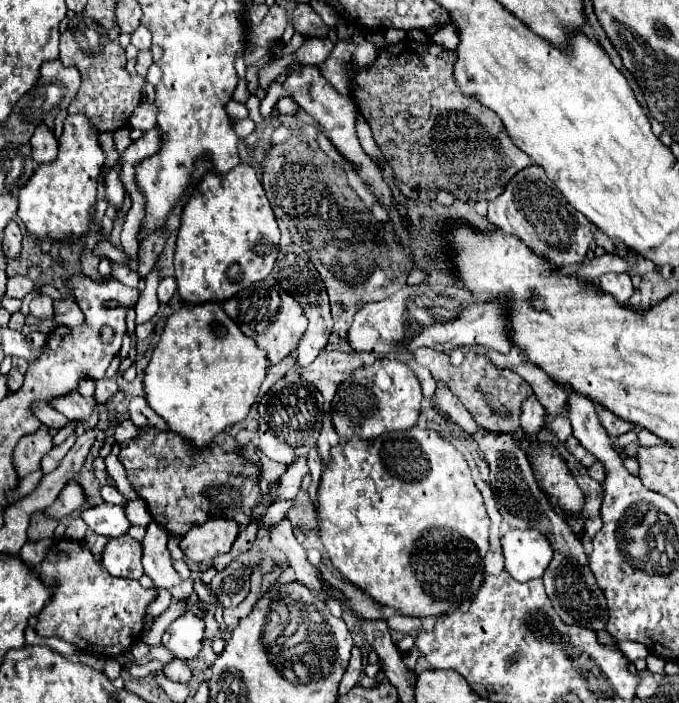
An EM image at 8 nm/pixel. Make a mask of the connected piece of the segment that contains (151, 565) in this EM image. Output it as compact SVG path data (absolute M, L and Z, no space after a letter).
M150 522L148 530L146 530L146 538L142 542L144 574L150 576L156 582L156 586L168 590L172 594L172 600L186 600L194 592L194 582L197 579L207 585L217 571L214 567L210 567L203 572L192 572L188 580L182 580L178 576L178 572L172 568L172 560L170 560L168 548L166 548L166 542L168 542L168 532L160 524Z

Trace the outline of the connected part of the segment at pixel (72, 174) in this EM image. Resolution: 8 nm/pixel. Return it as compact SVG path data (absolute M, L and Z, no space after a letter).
M70 114L64 122L64 132L60 136L60 152L56 160L40 164L32 174L32 180L20 190L18 218L24 222L26 230L36 238L52 238L60 242L68 234L76 238L86 236L92 222L90 206L96 204L96 184L100 168L104 166L104 152L98 142L98 132L84 114Z

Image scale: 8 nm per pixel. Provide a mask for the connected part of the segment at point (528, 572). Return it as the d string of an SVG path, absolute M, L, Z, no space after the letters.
M508 530L502 536L506 558L506 572L518 580L528 582L542 578L552 560L552 546L540 530Z

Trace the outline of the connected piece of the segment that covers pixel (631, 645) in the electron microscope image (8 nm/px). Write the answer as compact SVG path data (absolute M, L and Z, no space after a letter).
M616 642L616 648L618 648L630 662L636 662L638 658L646 658L646 656L648 656L648 648L644 648L644 644L636 644L636 642Z

